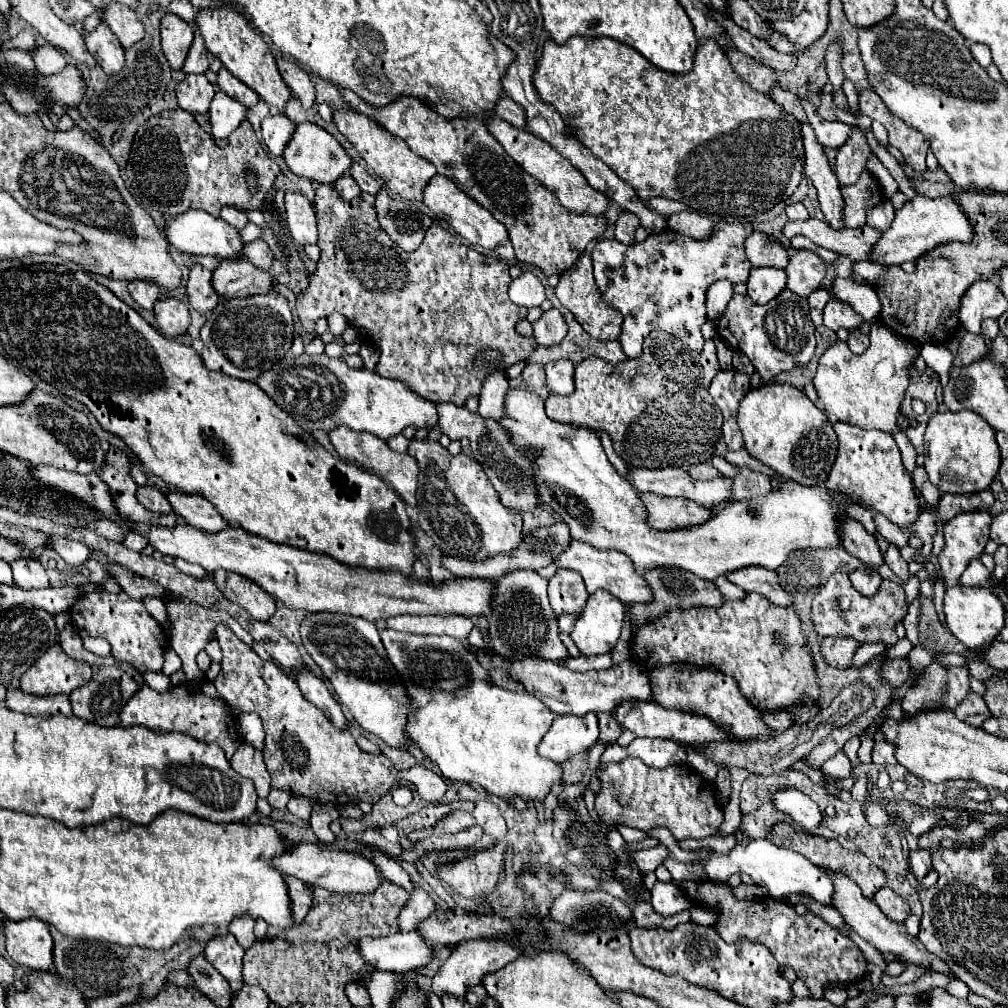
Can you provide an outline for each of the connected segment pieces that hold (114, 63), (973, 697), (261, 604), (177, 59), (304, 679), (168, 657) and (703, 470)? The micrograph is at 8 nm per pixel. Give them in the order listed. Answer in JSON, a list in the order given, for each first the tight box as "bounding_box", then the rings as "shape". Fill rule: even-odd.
[{"bounding_box":[85,24,123,74],"shape":[[[99,24],[93,32],[85,34],[85,44],[89,52],[95,56],[97,64],[107,72],[107,74],[117,74],[123,68],[123,46],[119,44],[117,36],[111,32],[109,26]]]},{"bounding_box":[953,692,991,726],"shape":[[[971,692],[953,712],[959,720],[973,724],[973,726],[981,726],[987,718],[991,718],[991,712],[989,712],[985,700],[975,692]]]},{"bounding_box":[213,570,275,622],"shape":[[[223,570],[215,572],[213,580],[227,600],[243,606],[253,618],[267,622],[273,616],[275,612],[273,596],[263,592],[263,588],[259,588],[253,580],[247,580],[245,576],[239,576],[235,572],[223,572]]]},{"bounding_box":[161,14,193,70],"shape":[[[165,14],[161,20],[161,48],[173,70],[183,68],[183,60],[193,42],[193,26],[175,14]]]},{"bounding_box":[291,668,349,730],"shape":[[[309,668],[291,672],[291,676],[295,678],[295,682],[297,682],[297,686],[301,688],[303,696],[307,696],[307,700],[313,702],[319,710],[323,710],[325,716],[327,716],[337,728],[343,728],[343,730],[349,728],[349,722],[347,722],[347,718],[343,716],[341,706],[339,706],[337,700],[331,696],[331,692],[327,690],[327,686],[325,686],[325,682],[323,682],[321,678],[317,678]]]},{"bounding_box":[161,648,181,676],"shape":[[[169,648],[167,652],[165,652],[165,662],[163,662],[163,668],[161,668],[161,672],[163,674],[167,674],[167,676],[171,676],[173,672],[177,672],[181,668],[181,660],[179,660],[179,656]]]},{"bounding_box":[689,462,721,480],"shape":[[[703,462],[703,464],[693,466],[693,468],[689,470],[689,474],[691,474],[693,478],[699,478],[699,480],[713,480],[713,478],[721,476],[719,470],[717,470],[711,462]]]}]

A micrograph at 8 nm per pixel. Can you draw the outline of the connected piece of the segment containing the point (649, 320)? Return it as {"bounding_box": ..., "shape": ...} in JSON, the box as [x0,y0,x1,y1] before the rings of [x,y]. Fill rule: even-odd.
{"bounding_box":[593,222,753,358],"shape":[[[715,222],[713,234],[707,240],[693,240],[689,236],[665,230],[661,234],[651,234],[645,242],[625,246],[619,240],[599,240],[593,248],[593,268],[595,268],[595,282],[603,294],[603,300],[609,306],[615,306],[623,314],[623,332],[619,342],[627,358],[637,358],[641,354],[643,340],[653,330],[663,330],[679,340],[683,340],[691,350],[703,348],[701,326],[705,324],[705,292],[717,280],[731,280],[731,282],[747,282],[751,264],[745,256],[745,238],[753,232],[751,224],[741,222]]]}

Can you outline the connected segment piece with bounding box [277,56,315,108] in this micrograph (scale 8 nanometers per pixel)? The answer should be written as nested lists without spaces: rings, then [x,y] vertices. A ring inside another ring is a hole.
[[[277,56],[277,66],[291,92],[301,100],[303,108],[311,108],[315,104],[315,88],[311,82],[311,74],[287,56]]]

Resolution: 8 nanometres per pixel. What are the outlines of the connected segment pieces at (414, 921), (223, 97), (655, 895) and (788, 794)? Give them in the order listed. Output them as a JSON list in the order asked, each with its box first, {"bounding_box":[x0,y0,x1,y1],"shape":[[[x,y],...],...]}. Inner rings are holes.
[{"bounding_box":[399,888,435,932],"shape":[[[415,888],[415,892],[409,898],[409,902],[405,904],[405,908],[399,914],[399,928],[401,928],[401,932],[415,930],[425,918],[431,916],[433,910],[435,910],[433,898],[425,890]]]},{"bounding_box":[211,90,247,138],"shape":[[[219,90],[211,102],[211,130],[215,138],[227,138],[247,116],[247,106],[239,104],[223,90]]]},{"bounding_box":[651,882,689,916],"shape":[[[657,882],[651,890],[651,906],[663,916],[673,916],[689,908],[689,898],[675,882]]]},{"bounding_box":[773,788,823,830],"shape":[[[795,788],[779,790],[773,796],[773,802],[775,802],[777,810],[789,814],[805,830],[815,830],[823,820],[823,814],[821,814],[817,802],[813,802],[809,796],[805,796],[803,792],[799,792]]]}]

